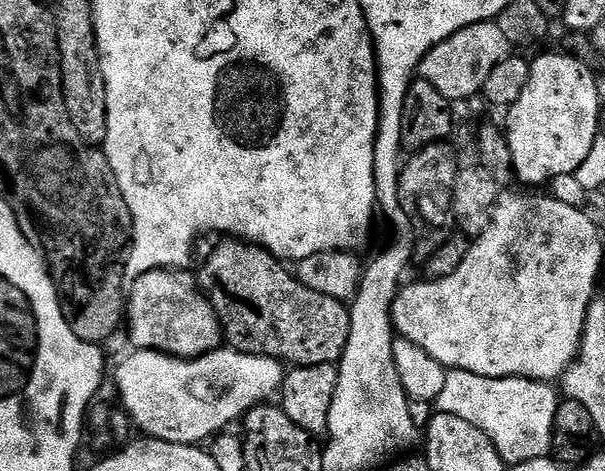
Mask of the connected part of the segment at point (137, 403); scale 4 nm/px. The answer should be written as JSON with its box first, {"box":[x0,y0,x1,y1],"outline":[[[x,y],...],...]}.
{"box":[118,346,284,446],"outline":[[[219,346],[215,352],[197,356],[194,360],[182,360],[178,356],[169,356],[163,352],[134,350],[131,351],[131,353],[131,356],[123,358],[122,365],[118,368],[118,396],[122,399],[122,402],[120,402],[121,407],[129,414],[131,422],[139,433],[145,434],[151,440],[163,440],[164,442],[172,442],[173,444],[193,444],[198,446],[203,442],[209,441],[211,438],[219,435],[223,430],[229,429],[226,427],[228,427],[233,420],[241,421],[250,409],[256,408],[259,404],[269,401],[271,399],[270,395],[272,395],[273,392],[275,395],[275,393],[281,389],[284,379],[283,361],[274,360],[270,356],[250,356],[247,352],[239,352],[229,346]]]}

